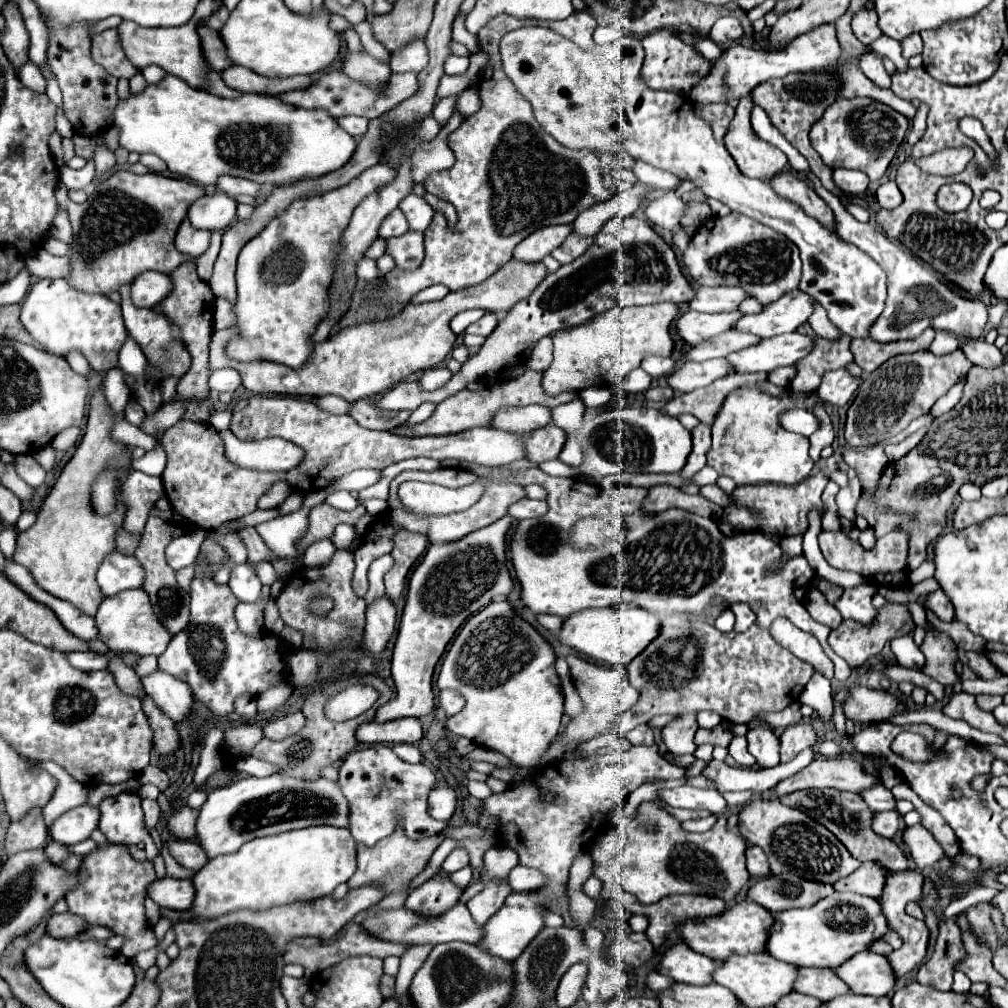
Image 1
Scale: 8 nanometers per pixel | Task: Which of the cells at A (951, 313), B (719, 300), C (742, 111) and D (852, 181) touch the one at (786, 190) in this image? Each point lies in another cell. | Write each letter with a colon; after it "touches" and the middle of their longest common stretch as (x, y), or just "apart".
A: touches (824, 200)
B: apart
C: touches (776, 175)
D: apart

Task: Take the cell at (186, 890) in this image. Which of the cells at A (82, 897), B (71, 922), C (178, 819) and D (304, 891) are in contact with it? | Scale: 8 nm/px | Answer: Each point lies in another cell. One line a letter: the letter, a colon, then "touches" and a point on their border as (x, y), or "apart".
A: touches (149, 886)
B: apart
C: apart
D: touches (194, 893)

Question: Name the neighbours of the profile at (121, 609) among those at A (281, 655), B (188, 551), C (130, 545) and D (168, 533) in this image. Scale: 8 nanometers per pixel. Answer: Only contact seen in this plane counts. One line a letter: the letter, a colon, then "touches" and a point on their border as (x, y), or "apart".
A: touches (166, 647)
B: apart
C: apart
D: touches (154, 611)

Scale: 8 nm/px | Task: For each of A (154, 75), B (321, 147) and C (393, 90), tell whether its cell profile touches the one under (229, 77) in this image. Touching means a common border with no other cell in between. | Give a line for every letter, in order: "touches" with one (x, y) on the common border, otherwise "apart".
A: apart
B: touches (260, 94)
C: touches (297, 89)

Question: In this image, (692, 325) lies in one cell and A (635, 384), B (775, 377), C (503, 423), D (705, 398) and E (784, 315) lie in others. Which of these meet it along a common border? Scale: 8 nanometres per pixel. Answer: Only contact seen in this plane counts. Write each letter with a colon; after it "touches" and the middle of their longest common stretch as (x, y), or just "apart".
A: apart
B: apart
C: apart
D: apart
E: touches (737, 322)

